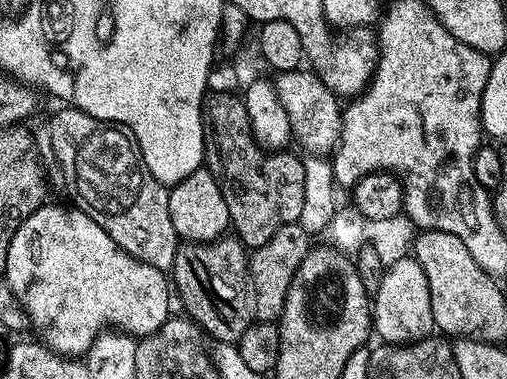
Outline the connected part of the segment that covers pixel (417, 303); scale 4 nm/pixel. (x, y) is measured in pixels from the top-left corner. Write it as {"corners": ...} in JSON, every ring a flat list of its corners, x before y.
{"corners":[[406,256,386,267,381,286,373,295,371,311,374,333,384,343,413,344,428,339,434,333,436,324,431,312,430,287,416,257]]}

